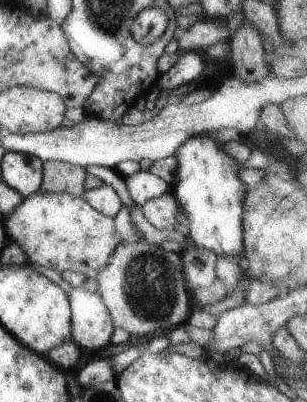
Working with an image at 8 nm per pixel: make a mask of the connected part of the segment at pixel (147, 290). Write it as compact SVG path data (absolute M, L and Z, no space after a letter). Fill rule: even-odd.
M146 240L122 241L115 247L108 265L100 270L96 293L108 307L115 328L128 330L132 335L148 335L158 329L170 332L177 325L186 324L191 311L179 253L166 251L160 244Z

